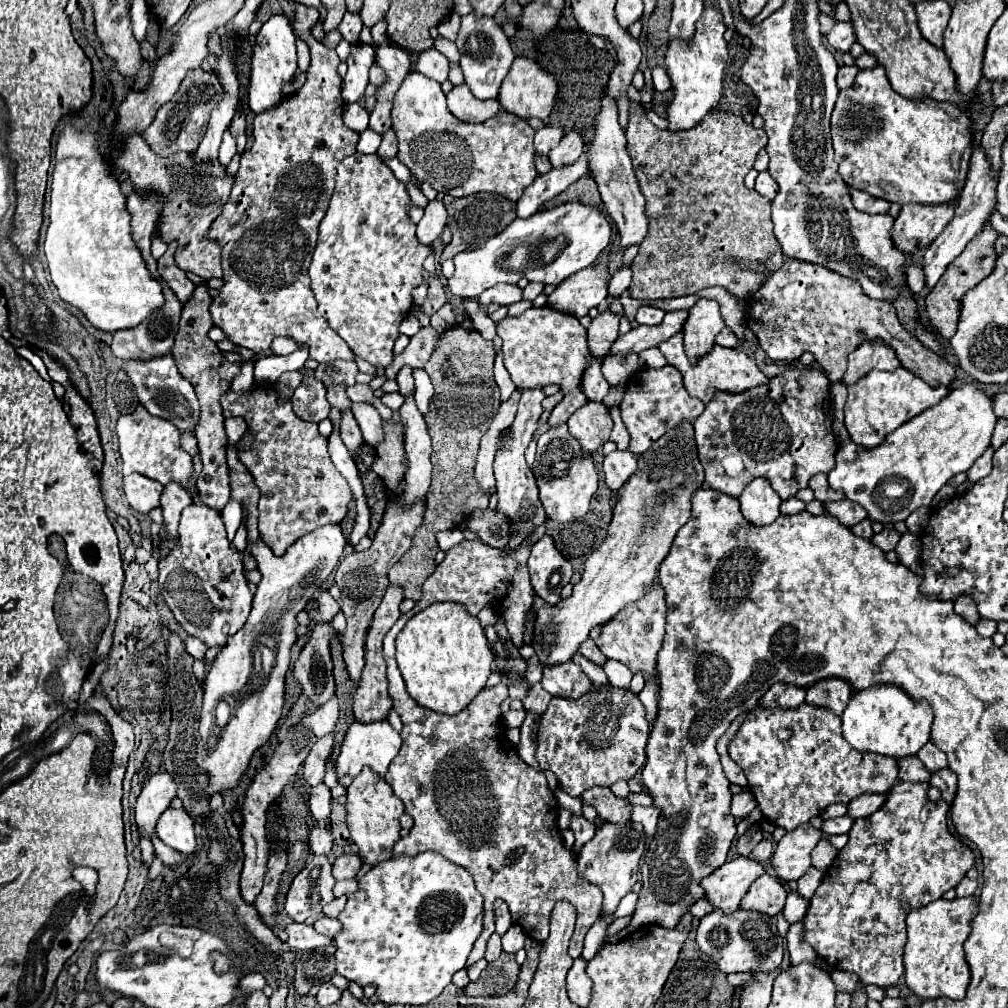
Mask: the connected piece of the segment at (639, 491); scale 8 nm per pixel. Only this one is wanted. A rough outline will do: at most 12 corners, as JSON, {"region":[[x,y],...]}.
{"region":[[692,422],[638,456],[572,596],[534,600],[544,666],[654,584],[702,484]]}

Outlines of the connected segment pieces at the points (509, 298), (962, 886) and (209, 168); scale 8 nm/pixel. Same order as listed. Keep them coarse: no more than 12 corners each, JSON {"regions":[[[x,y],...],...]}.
{"regions":[[[496,284],[478,296],[484,306],[510,306],[522,300],[516,284]],[[962,878],[956,894],[972,896],[978,888],[978,880]],[[138,133],[116,164],[162,198],[156,230],[178,268],[222,278],[208,240],[234,186],[218,160],[162,158]]]}

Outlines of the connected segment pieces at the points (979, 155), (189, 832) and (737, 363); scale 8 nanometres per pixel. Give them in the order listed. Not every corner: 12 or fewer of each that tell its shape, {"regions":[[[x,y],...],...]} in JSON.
{"regions":[[[974,148],[948,228],[924,254],[932,290],[996,210],[996,178]],[[168,808],[156,824],[166,846],[180,854],[196,850],[194,820]],[[682,332],[660,352],[684,376],[690,396],[708,404],[716,392],[740,394],[768,376],[734,348],[714,346],[696,366]]]}

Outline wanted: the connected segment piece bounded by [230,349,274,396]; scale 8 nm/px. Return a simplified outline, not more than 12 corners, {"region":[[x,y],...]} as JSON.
{"region":[[271,349],[257,353],[254,358],[244,362],[239,375],[230,386],[239,396],[254,382],[255,362],[272,355]]}

